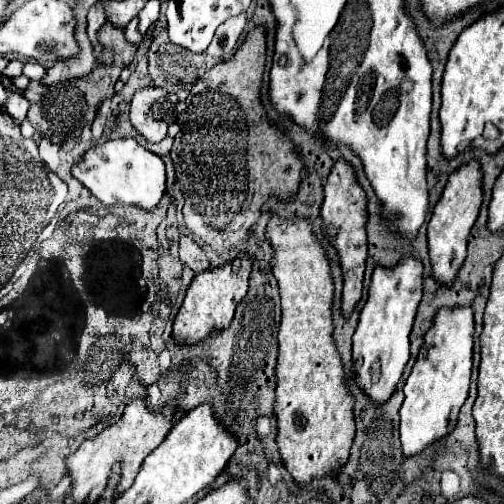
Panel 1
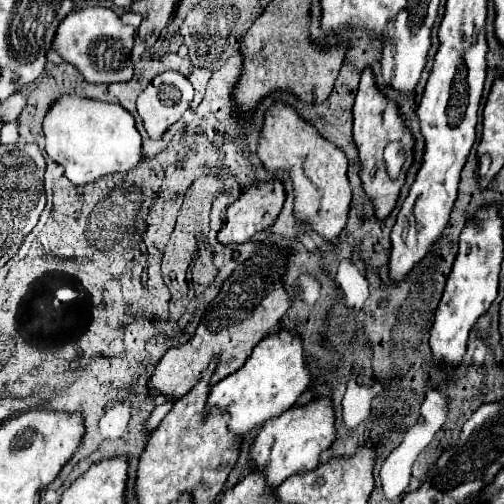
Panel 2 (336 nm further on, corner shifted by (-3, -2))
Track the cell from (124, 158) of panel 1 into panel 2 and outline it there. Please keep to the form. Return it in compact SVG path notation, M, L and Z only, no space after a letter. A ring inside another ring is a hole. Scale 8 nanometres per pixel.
M60 97L44 119L44 137L46 137L48 157L64 167L66 177L74 185L88 185L112 173L128 173L130 169L138 167L138 163L142 161L142 141L140 133L134 127L134 117L120 105L110 105L80 97Z

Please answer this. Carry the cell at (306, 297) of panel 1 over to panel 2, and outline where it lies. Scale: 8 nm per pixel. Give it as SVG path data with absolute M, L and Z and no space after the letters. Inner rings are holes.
M274 105L264 117L258 157L268 171L286 171L294 187L294 217L300 225L316 231L328 245L338 245L350 213L350 183L346 177L348 159L338 147L326 143L292 107Z

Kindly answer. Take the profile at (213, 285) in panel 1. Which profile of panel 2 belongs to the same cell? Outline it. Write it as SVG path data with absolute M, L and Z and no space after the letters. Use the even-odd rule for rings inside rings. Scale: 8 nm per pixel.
M270 181L270 183L260 183L258 187L250 187L250 189L244 189L240 199L234 201L230 207L228 207L228 213L226 213L226 223L224 227L220 229L218 233L218 243L220 245L238 245L238 243L246 243L250 241L256 233L262 233L262 231L268 231L272 227L272 223L276 221L282 205L284 205L284 187L280 181Z

